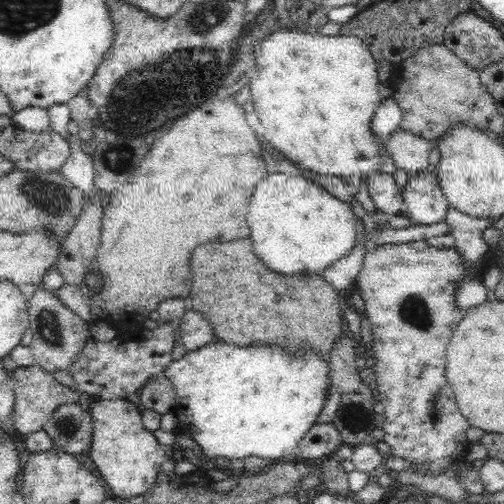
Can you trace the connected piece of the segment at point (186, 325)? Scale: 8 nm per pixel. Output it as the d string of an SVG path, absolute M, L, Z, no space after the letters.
M187 309L178 323L178 339L187 351L198 350L214 340L213 328L202 314Z

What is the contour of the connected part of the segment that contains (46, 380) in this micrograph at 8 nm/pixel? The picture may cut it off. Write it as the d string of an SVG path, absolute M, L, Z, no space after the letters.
M32 365L18 367L10 376L15 386L15 405L13 410L14 428L22 434L32 434L43 429L43 426L52 418L54 410L60 404L78 403L78 390L72 390L56 381L54 373L46 372L41 366Z

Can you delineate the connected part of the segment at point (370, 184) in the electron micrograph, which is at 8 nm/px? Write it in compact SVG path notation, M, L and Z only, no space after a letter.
M385 173L372 174L366 183L376 209L387 216L404 214L403 193L400 193L393 176Z

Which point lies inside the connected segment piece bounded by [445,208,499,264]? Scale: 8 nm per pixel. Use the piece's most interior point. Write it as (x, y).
(467, 230)

